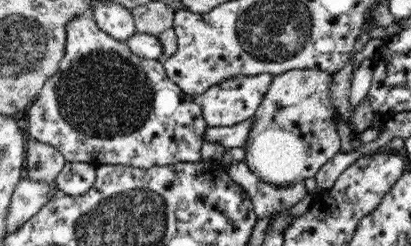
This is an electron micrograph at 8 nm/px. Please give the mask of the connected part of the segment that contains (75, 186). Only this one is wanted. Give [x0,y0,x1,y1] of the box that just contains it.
[57,162,95,196]

